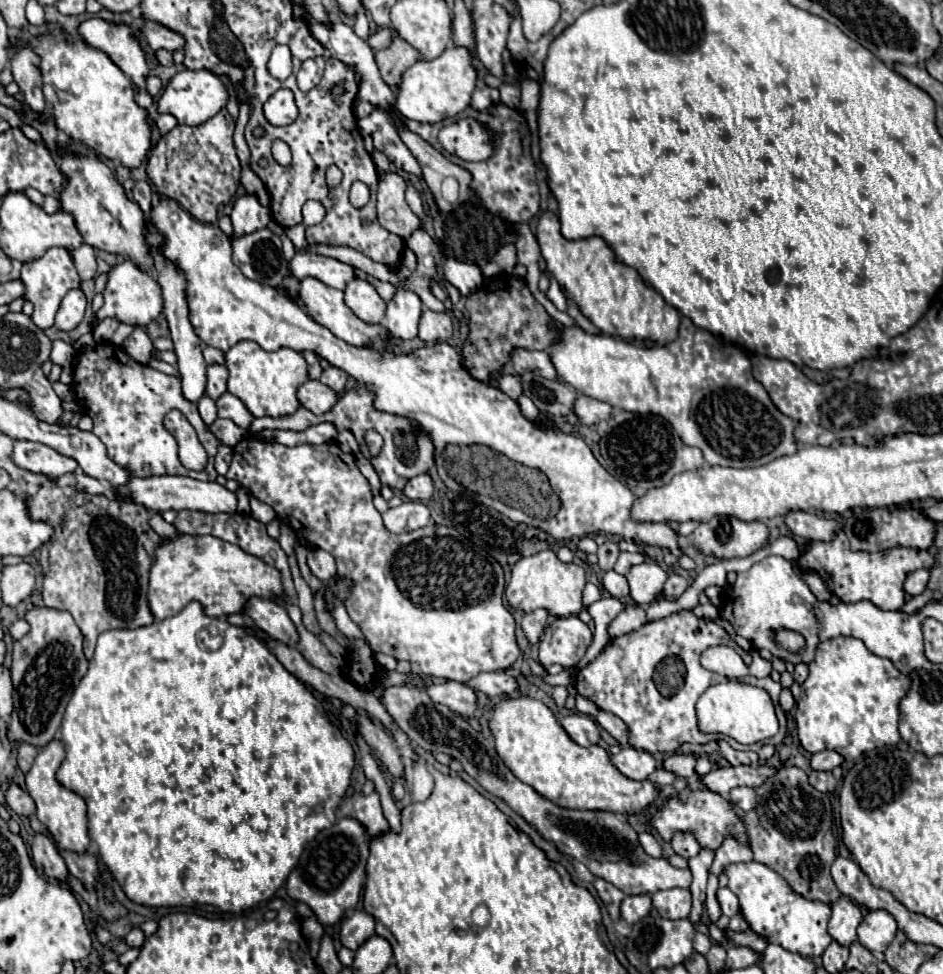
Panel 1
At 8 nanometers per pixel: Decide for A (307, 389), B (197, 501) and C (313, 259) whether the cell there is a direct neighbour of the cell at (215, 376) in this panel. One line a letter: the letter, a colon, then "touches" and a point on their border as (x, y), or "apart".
A: apart
B: apart
C: apart

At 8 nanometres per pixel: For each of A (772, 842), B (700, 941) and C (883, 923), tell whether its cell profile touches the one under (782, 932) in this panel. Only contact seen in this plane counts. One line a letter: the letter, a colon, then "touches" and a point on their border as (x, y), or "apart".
A: touches (790, 883)
B: apart
C: apart

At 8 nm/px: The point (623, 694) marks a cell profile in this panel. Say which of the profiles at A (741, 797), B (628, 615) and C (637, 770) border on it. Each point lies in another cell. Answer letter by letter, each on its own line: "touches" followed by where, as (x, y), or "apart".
A: apart
B: touches (630, 631)
C: touches (641, 749)

